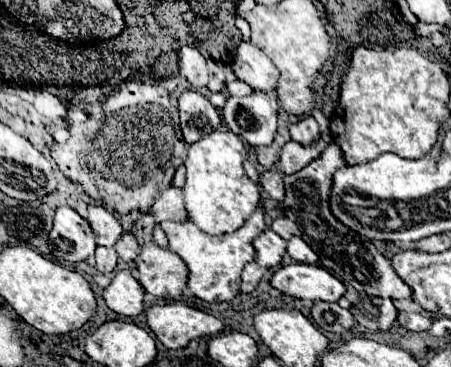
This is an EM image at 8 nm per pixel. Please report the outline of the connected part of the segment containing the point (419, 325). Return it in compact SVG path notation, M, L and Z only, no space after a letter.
M399 313L399 317L397 317L397 321L405 327L405 329L409 329L409 331L427 331L429 327L431 327L431 323L433 323L433 319L431 317L425 317L425 315L421 315L421 313Z

